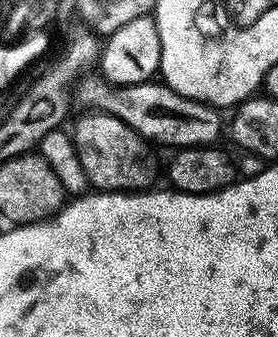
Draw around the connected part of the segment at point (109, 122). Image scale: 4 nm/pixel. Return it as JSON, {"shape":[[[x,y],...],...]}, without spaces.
{"shape":[[[82,113],[78,124],[72,127],[74,144],[84,165],[91,188],[99,192],[123,191],[137,193],[153,188],[158,175],[155,148],[131,129],[124,121],[105,113]]]}

